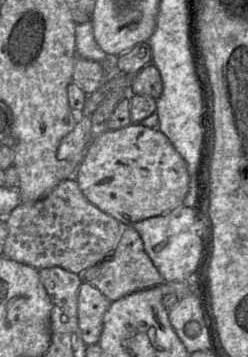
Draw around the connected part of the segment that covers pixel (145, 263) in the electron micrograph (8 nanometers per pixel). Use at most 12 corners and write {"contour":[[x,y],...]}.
{"contour":[[132,226],[81,278],[111,302],[164,283]]}

